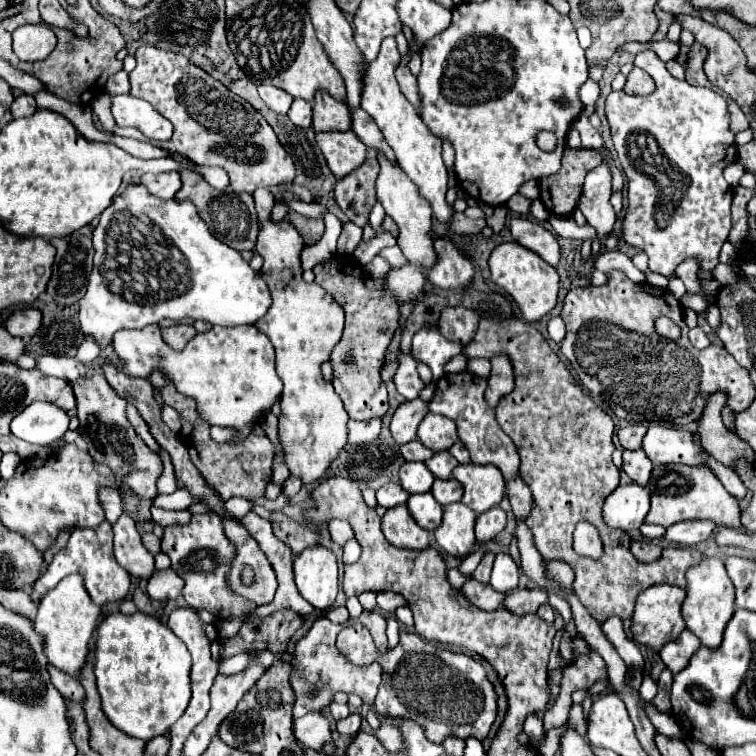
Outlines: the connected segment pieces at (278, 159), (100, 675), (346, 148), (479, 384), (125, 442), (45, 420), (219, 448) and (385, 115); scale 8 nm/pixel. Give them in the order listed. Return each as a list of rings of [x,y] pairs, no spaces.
[[[144,44],[136,50],[136,62],[136,68],[128,74],[132,84],[130,96],[150,102],[174,126],[172,138],[160,142],[160,148],[200,166],[224,168],[236,192],[252,194],[256,188],[292,184],[296,176],[294,160],[278,142],[272,126],[248,102],[234,96],[224,84],[190,64],[182,54]]]
[[[112,612],[102,618],[96,630],[96,646],[94,646],[94,674],[96,686],[102,698],[102,710],[108,720],[128,736],[140,740],[152,740],[154,736],[162,736],[170,730],[170,726],[184,714],[190,702],[190,652],[186,644],[158,618],[136,612],[122,614]]]
[[[352,130],[346,132],[316,132],[316,142],[336,178],[344,178],[366,160],[366,146],[358,142]]]
[[[458,372],[458,374],[452,374],[452,378],[444,376],[438,380],[438,388],[434,398],[428,404],[428,410],[434,414],[444,414],[456,422],[460,440],[466,444],[474,464],[494,464],[496,468],[500,468],[506,480],[512,480],[518,474],[520,458],[518,458],[514,442],[500,430],[494,418],[494,408],[490,408],[484,400],[486,386],[488,382],[472,372]]]
[[[102,368],[84,372],[82,378],[70,382],[76,394],[76,414],[80,420],[80,434],[88,444],[88,452],[96,462],[112,468],[118,482],[124,482],[136,496],[144,500],[156,498],[156,480],[162,474],[162,460],[152,452],[144,440],[134,432],[126,418],[126,400],[116,394],[116,390],[106,382]]]
[[[34,402],[12,420],[12,434],[24,442],[48,446],[64,436],[70,416],[52,402]]]
[[[166,378],[166,384],[160,390],[160,396],[162,396],[164,404],[172,406],[180,414],[180,422],[182,422],[180,434],[182,434],[184,444],[188,446],[194,466],[200,470],[200,474],[206,478],[206,482],[214,490],[220,492],[220,496],[224,500],[228,500],[232,496],[242,496],[242,498],[262,498],[264,496],[264,482],[268,482],[270,472],[272,472],[274,448],[260,426],[254,426],[254,430],[250,432],[252,436],[246,438],[246,442],[218,444],[210,438],[210,424],[202,422],[202,418],[194,410],[194,400],[186,398],[184,394],[178,394],[178,390],[174,390],[174,384],[170,382],[170,378]]]
[[[386,38],[382,42],[378,60],[368,64],[366,86],[362,92],[362,106],[360,108],[364,108],[372,116],[372,120],[376,122],[376,126],[384,134],[388,146],[394,150],[400,168],[412,178],[412,182],[416,182],[416,186],[420,186],[422,196],[432,206],[434,218],[440,224],[448,224],[452,220],[454,208],[446,202],[448,170],[446,170],[444,160],[442,160],[442,140],[428,130],[428,126],[422,122],[420,114],[418,114],[418,110],[414,106],[410,106],[410,102],[406,102],[404,94],[400,92],[400,86],[394,78],[394,70],[398,64],[400,64],[400,54],[398,54],[396,40]]]

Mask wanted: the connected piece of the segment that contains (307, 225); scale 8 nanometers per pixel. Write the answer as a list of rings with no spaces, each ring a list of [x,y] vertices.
[[[290,212],[288,214],[290,222],[294,226],[298,226],[304,242],[310,246],[310,244],[316,244],[324,232],[324,220],[322,218],[308,218],[308,216],[300,216],[296,212]]]

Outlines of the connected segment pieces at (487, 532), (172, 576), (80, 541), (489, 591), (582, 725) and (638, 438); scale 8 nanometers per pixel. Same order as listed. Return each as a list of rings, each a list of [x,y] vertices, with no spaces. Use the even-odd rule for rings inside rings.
[[[494,506],[492,510],[488,510],[476,518],[476,540],[490,542],[504,528],[506,528],[506,512],[500,506]]]
[[[156,570],[148,580],[148,594],[154,600],[176,600],[184,588],[182,578],[172,570]]]
[[[102,522],[98,528],[76,528],[66,548],[56,554],[54,562],[40,574],[38,582],[34,582],[30,598],[34,602],[40,602],[40,598],[44,598],[44,594],[52,590],[68,574],[80,574],[84,578],[84,588],[98,606],[126,598],[130,588],[130,574],[116,562],[112,554],[112,526],[108,522]]]
[[[470,578],[464,584],[462,592],[474,606],[478,606],[482,610],[496,610],[504,604],[504,598],[506,598],[506,594],[498,594],[490,584],[476,582],[474,578]]]
[[[572,704],[572,710],[570,710],[570,718],[568,718],[568,724],[566,726],[572,726],[572,728],[576,728],[582,736],[587,732],[587,723],[586,718],[584,716],[584,712],[582,712],[581,704]]]
[[[634,424],[634,426],[626,426],[626,428],[618,430],[620,444],[626,450],[638,450],[640,444],[642,444],[644,434],[646,434],[646,426],[642,426],[642,424]]]

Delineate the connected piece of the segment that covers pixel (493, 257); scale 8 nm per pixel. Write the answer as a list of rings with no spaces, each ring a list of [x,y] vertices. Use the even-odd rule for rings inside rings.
[[[504,242],[494,248],[490,254],[490,272],[492,272],[492,282],[504,288],[512,300],[518,304],[520,312],[528,322],[536,322],[542,316],[546,316],[558,302],[558,272],[546,264],[538,254],[532,250],[526,250],[518,242]]]

